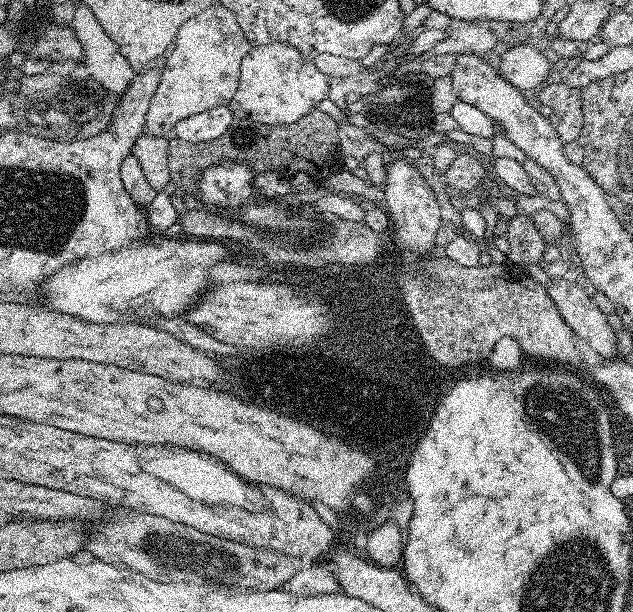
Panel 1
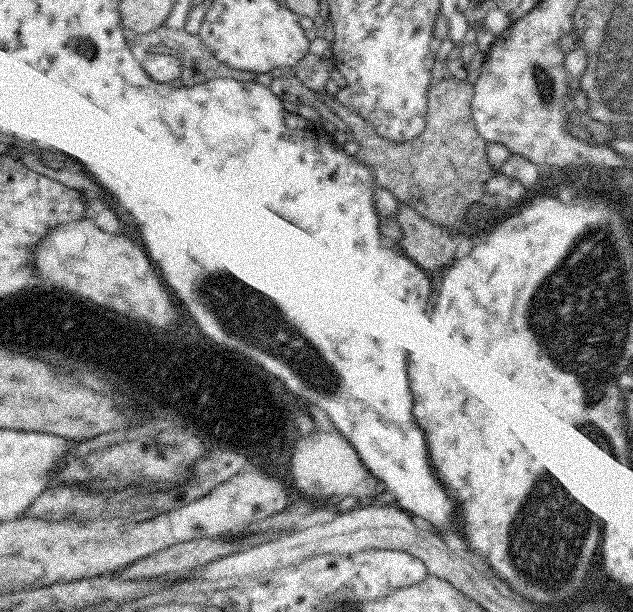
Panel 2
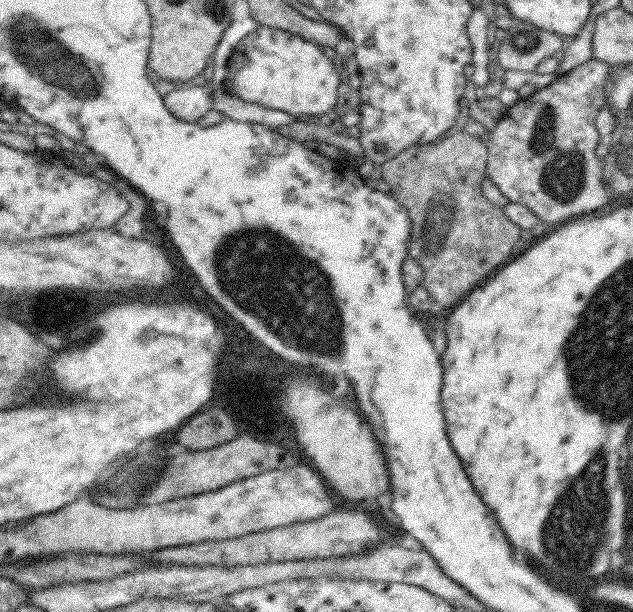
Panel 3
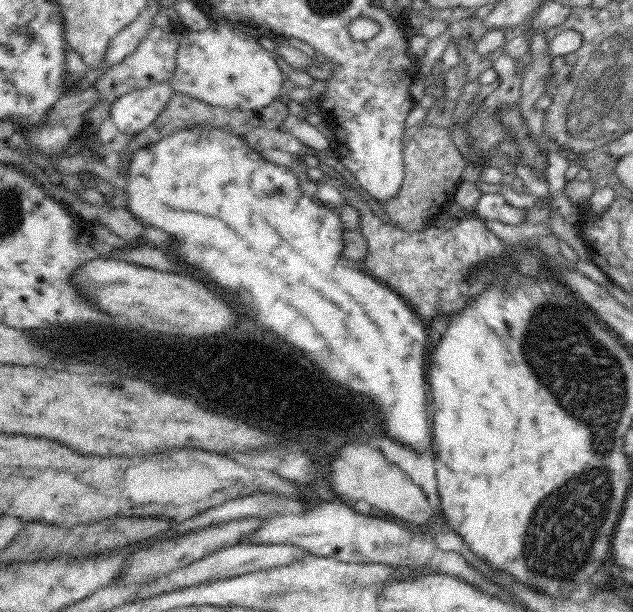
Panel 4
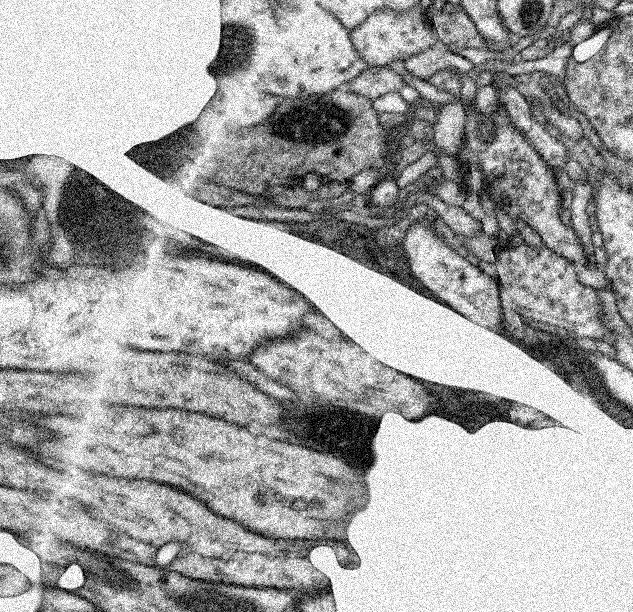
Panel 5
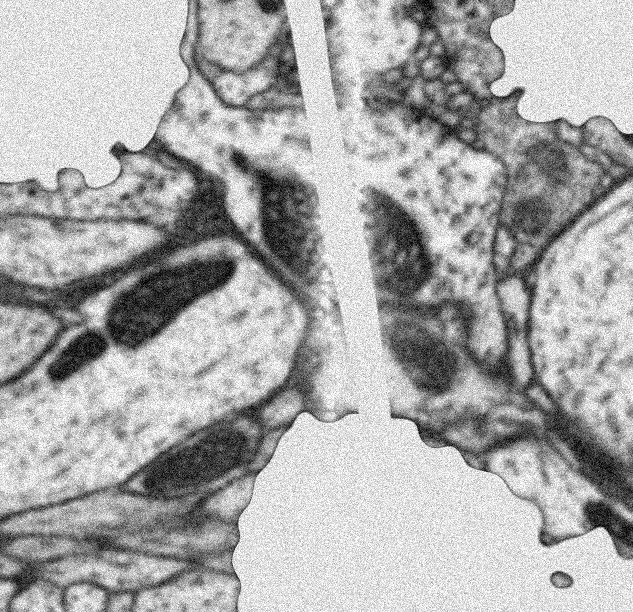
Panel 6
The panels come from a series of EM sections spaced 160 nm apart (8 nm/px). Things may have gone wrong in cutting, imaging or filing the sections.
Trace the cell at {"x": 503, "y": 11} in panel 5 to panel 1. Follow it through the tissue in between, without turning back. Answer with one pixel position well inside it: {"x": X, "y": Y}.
{"x": 523, "y": 66}

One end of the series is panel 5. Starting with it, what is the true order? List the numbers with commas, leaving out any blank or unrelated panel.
5, 1, 4, 2, 3, 6

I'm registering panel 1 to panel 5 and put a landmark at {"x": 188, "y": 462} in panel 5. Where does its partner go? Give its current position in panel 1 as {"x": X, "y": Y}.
{"x": 188, "y": 430}

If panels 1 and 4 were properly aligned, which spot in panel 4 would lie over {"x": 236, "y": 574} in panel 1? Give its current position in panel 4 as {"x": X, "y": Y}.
{"x": 198, "y": 561}

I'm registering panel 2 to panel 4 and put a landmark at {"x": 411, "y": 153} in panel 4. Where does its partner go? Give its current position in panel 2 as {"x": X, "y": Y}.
{"x": 432, "y": 113}

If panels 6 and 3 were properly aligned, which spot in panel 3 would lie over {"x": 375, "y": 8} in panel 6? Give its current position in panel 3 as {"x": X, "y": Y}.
{"x": 304, "y": 49}

